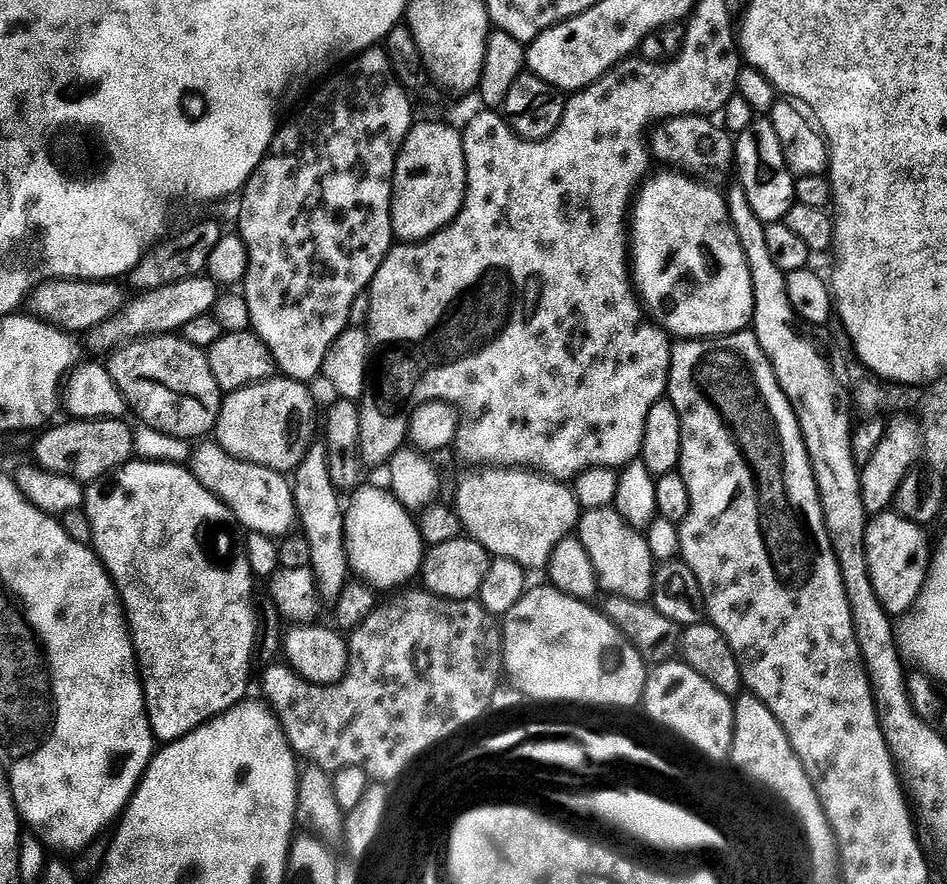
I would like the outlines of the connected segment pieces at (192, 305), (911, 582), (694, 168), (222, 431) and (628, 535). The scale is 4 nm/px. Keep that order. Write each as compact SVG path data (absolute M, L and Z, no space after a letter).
M207 274L189 275L170 285L154 289L150 294L133 295L120 311L99 325L95 333L96 344L108 354L133 340L177 333L191 319L209 315L216 304L217 295L218 285Z
M895 510L873 515L868 521L866 558L870 578L874 582L874 590L882 606L890 614L907 612L916 601L928 576L930 544L928 548L928 540L924 537L924 532L925 529L921 525L910 522Z
M680 116L672 117L658 124L650 136L650 151L655 161L668 164L676 164L682 168L685 173L697 176L710 186L720 186L728 176L728 172L732 172L735 165L735 141L731 133L719 123L714 124L709 117L703 116Z
M273 378L271 380L263 380L260 384L251 384L249 388L243 388L237 392L229 392L223 397L220 405L220 417L216 423L215 439L222 447L230 453L231 456L236 456L239 460L249 460L251 464L258 466L266 466L275 472L283 472L285 474L295 473L295 470L301 462L304 461L304 456L309 448L313 447L312 440L312 396L308 393L309 385L299 380L290 380L287 378Z
M615 507L599 508L581 515L578 539L586 546L586 554L590 554L590 562L594 562L599 587L603 591L605 588L608 596L621 596L634 602L651 601L658 564L652 559L647 535L641 529L630 527Z

